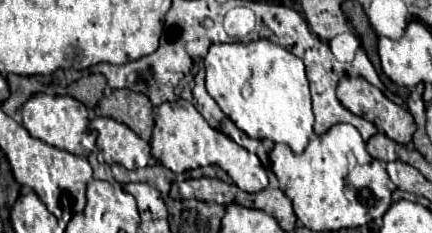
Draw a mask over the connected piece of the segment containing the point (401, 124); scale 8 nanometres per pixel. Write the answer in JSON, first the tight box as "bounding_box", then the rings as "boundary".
{"bounding_box":[336,77,416,145],"boundary":[[[344,77],[344,79],[338,83],[338,87],[336,87],[336,97],[338,97],[338,101],[340,101],[348,111],[352,111],[352,113],[358,115],[358,117],[364,117],[364,119],[372,121],[372,123],[378,127],[378,131],[382,131],[382,133],[384,133],[386,137],[390,137],[392,141],[402,143],[402,145],[410,143],[412,133],[416,131],[414,117],[408,113],[408,109],[404,109],[404,107],[400,107],[400,105],[394,105],[390,99],[386,99],[386,97],[382,95],[382,91],[376,89],[372,83],[368,83],[366,79],[362,79],[362,77]]]}

